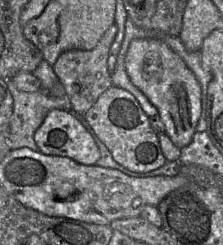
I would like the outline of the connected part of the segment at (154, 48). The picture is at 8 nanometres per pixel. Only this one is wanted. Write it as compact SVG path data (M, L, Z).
M137 38L130 43L125 68L131 82L157 108L173 144L179 149L189 145L201 116L201 86L183 59L160 40Z

